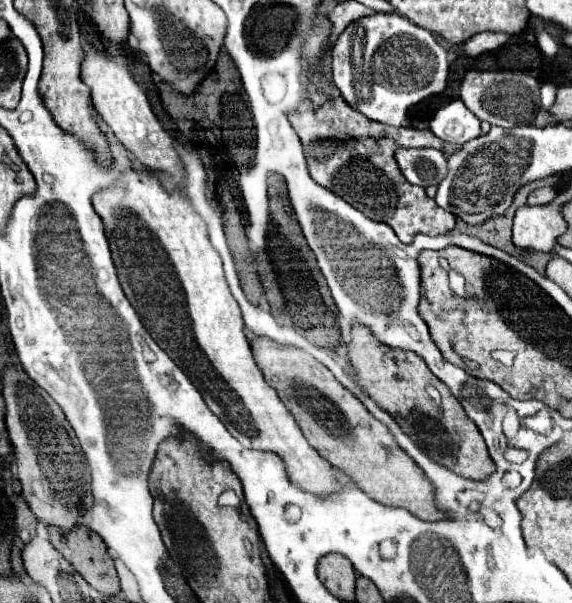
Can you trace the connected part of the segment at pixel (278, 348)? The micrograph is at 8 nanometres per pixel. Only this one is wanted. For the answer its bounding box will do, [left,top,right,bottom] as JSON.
[249,337,441,521]

